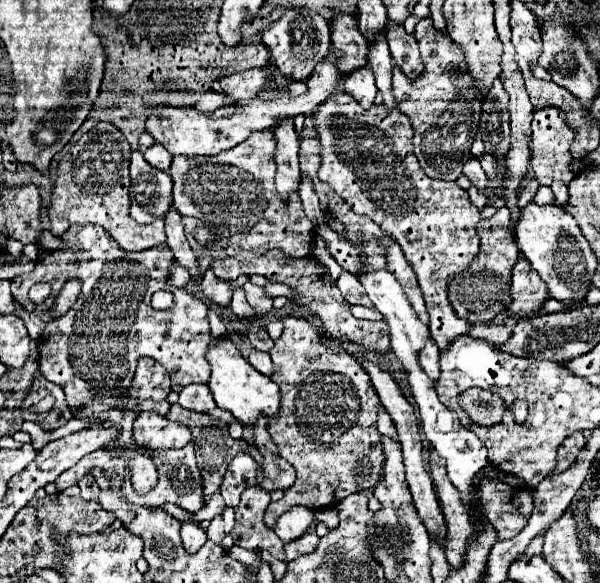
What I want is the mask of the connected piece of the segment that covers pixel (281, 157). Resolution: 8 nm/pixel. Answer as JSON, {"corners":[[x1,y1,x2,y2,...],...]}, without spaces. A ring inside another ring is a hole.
{"corners":[[282,119,272,127,272,133,276,137,276,153,274,161,278,165,276,169,276,191,284,201,292,193,298,193,300,187,300,163,298,163,298,147,300,139,294,129,292,119]]}

